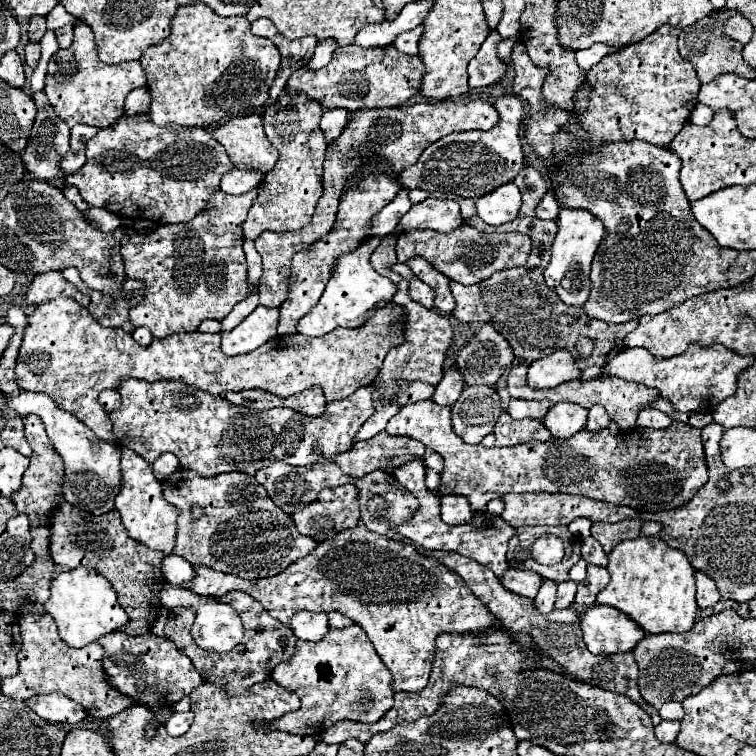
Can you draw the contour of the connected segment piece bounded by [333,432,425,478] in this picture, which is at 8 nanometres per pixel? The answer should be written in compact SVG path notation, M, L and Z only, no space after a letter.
M379 432L371 440L357 442L349 452L343 456L335 456L335 464L355 478L369 474L371 470L379 470L381 466L397 468L409 460L423 458L425 448L417 440L389 436L387 432Z

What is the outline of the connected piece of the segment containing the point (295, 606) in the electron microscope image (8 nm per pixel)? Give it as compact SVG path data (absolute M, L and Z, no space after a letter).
M363 522L339 532L331 540L323 540L299 564L295 562L291 568L267 580L251 582L201 564L195 564L193 570L193 580L181 584L183 588L201 596L223 596L231 590L243 590L259 600L287 628L291 628L291 614L299 610L343 612L367 632L379 658L393 674L395 690L421 692L427 686L437 634L477 632L495 626L495 616L471 596L471 590L455 572L419 554L411 544L369 532Z

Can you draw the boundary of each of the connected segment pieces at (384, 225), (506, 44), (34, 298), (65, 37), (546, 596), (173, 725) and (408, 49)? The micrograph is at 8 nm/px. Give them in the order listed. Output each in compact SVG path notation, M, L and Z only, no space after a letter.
M401 188L399 194L395 196L393 202L389 202L379 214L375 214L375 220L371 224L371 236L385 236L391 230L395 230L395 226L399 224L401 216L405 212L409 212L411 208L411 200L409 200L409 190Z
M513 36L513 38L503 38L503 40L497 44L497 54L499 54L499 58L501 58L505 64L511 62L511 52L513 52L515 44L517 44L517 36Z
M49 270L49 272L43 272L43 274L37 274L35 280L31 282L31 286L27 288L27 302L29 304L41 304L41 300L51 300L55 296L71 296L75 298L83 308L89 306L91 298L83 292L79 292L71 282L67 282L63 278L61 272L57 270Z
M69 24L69 26L63 26L63 28L59 28L59 30L55 30L55 34L57 34L57 40L59 40L59 48L69 48L71 46L71 42L73 42L73 24Z
M545 580L533 600L535 608L541 612L541 614L549 614L553 604L555 604L555 592L557 592L557 584L551 584L551 580Z
M191 710L189 712L175 712L165 728L171 736L183 736L191 724L193 724L193 712Z
M419 24L419 26L417 26L417 28L413 28L411 32L403 32L403 36L399 36L399 40L395 40L393 44L395 44L395 48L397 48L397 50L403 50L405 54L417 56L417 54L419 54L417 44L419 44L421 36L423 36L423 26Z

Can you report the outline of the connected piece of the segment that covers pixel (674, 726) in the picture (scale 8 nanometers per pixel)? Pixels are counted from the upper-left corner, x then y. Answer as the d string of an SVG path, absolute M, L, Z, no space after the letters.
M663 720L657 728L655 728L655 736L661 740L661 742L673 742L677 738L677 732L679 732L679 722L673 722L673 720Z

